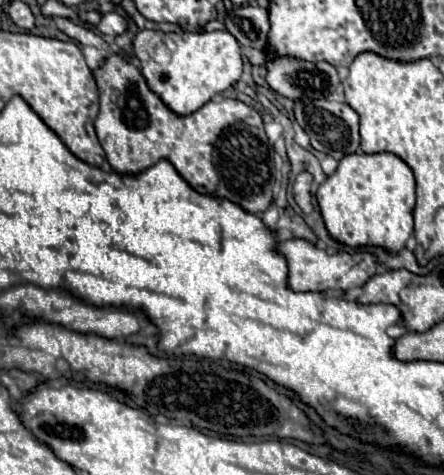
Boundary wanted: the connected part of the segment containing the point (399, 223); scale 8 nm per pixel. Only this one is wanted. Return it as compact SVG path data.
M390 152L382 154L350 154L344 156L332 176L324 180L324 184L316 192L316 200L320 206L320 214L324 218L328 234L350 248L362 248L362 246L380 246L388 254L398 254L404 250L406 240L414 232L412 212L414 212L414 174L408 168L406 162L402 162L398 156Z

